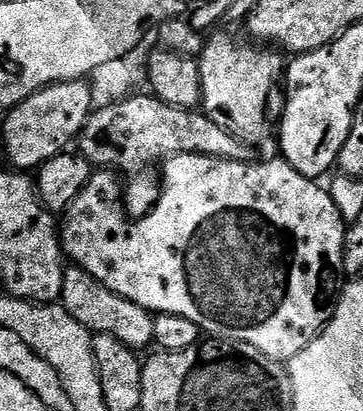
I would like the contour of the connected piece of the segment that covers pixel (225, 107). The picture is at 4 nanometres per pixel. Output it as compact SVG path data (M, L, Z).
M216 36L212 41L209 39L205 43L198 63L201 72L201 83L203 84L203 111L219 122L223 128L228 128L239 140L258 144L268 128L268 102L274 92L279 76L281 79L285 71L286 62L278 56L280 54L277 51L258 46L252 47L256 48L252 48L248 52L247 46L239 44L234 37Z

